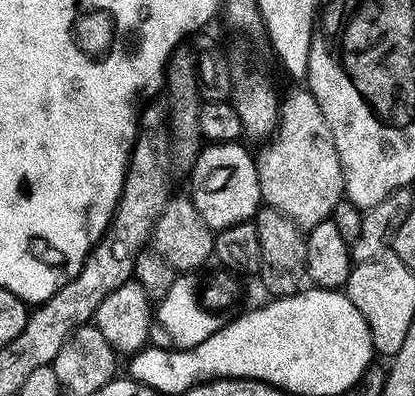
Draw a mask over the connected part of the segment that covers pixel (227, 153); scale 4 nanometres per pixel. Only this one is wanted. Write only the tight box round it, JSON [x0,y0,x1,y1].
[191,138,266,230]

